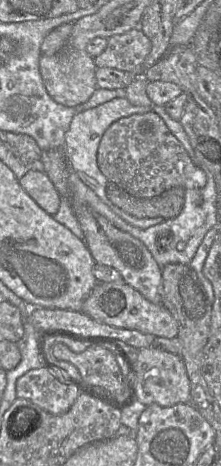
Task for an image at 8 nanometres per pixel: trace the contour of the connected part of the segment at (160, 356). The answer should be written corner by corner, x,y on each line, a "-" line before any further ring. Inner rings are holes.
157,346
141,348
134,362
134,371
134,400
137,399
145,406
158,404
162,407
171,407
178,403
189,403
190,380
180,355
167,352

